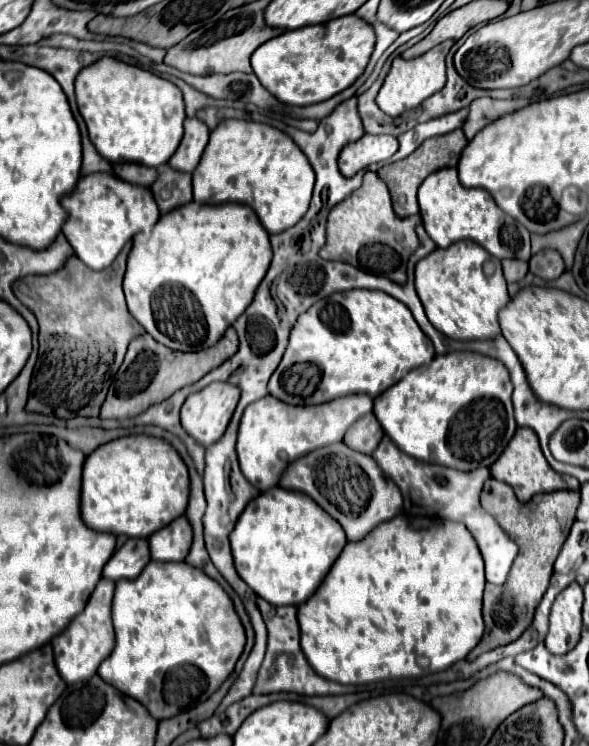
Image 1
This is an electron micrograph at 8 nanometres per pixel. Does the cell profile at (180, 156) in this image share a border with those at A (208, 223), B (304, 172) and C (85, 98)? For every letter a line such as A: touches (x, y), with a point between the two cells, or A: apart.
A: apart
B: touches (203, 152)
C: touches (180, 141)

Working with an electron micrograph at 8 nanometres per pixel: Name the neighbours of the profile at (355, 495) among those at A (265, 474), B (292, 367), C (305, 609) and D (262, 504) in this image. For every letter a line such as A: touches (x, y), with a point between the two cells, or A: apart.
A: touches (305, 455)
B: apart
C: touches (374, 528)
D: touches (319, 506)

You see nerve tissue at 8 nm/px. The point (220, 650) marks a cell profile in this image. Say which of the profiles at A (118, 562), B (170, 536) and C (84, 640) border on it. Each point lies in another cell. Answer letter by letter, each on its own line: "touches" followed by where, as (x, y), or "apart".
A: touches (137, 575)
B: touches (167, 561)
C: touches (113, 630)

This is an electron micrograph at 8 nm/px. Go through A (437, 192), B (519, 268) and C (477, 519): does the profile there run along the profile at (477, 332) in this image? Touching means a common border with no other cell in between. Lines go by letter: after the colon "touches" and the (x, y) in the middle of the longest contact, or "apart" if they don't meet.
A: touches (473, 242)
B: touches (503, 273)
C: apart

